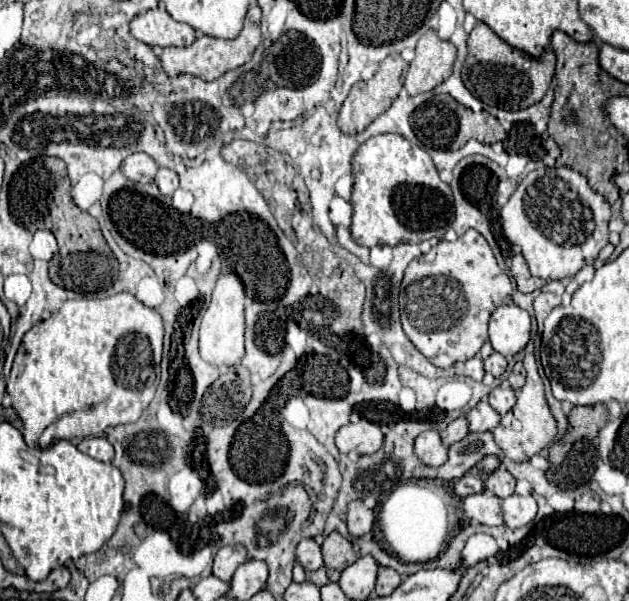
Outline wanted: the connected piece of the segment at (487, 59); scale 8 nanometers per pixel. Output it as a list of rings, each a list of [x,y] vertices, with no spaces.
[[[477,22],[477,26],[469,34],[467,46],[469,54],[461,74],[463,84],[483,104],[503,110],[523,110],[539,102],[549,90],[555,72],[555,54],[551,50],[545,50],[539,58],[533,58],[527,52],[521,52],[503,42],[485,22]]]

